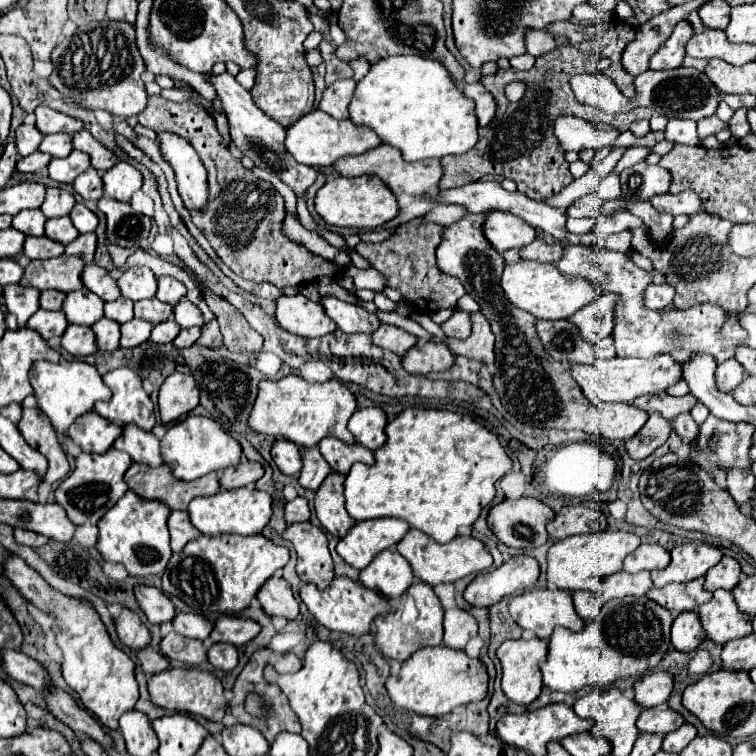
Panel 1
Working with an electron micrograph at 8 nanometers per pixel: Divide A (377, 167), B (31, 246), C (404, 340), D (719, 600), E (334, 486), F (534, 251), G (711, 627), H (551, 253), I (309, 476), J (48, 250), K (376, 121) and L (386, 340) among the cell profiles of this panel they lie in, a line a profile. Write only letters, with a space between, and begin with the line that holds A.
A
B J
C L
D G
E
F H
I
K

